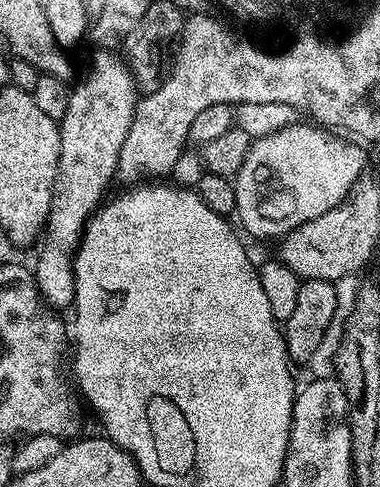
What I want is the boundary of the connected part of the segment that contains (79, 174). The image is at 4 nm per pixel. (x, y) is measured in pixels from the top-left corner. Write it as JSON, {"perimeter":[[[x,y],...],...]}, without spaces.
{"perimeter":[[[100,50],[95,54],[92,65],[88,68],[88,73],[75,81],[74,87],[70,91],[70,106],[66,106],[66,114],[60,119],[60,157],[58,158],[58,174],[54,174],[54,190],[50,198],[50,214],[48,215],[48,223],[44,225],[42,233],[42,243],[39,245],[40,253],[36,256],[36,264],[34,263],[34,275],[36,278],[36,289],[40,292],[40,299],[45,305],[52,310],[61,310],[60,308],[71,309],[76,302],[76,287],[74,286],[74,257],[77,250],[80,249],[80,239],[84,237],[84,225],[92,218],[93,212],[101,207],[102,201],[105,199],[104,191],[108,188],[108,183],[118,176],[118,158],[122,154],[122,142],[126,142],[126,134],[130,134],[130,122],[136,113],[136,105],[138,103],[138,89],[132,82],[132,72],[129,70],[127,63],[119,55],[116,56],[112,50]]]}

